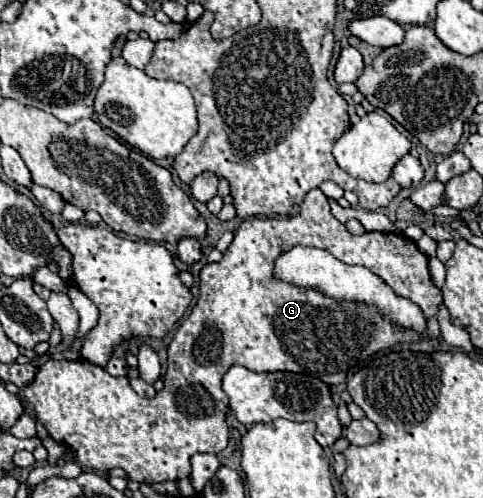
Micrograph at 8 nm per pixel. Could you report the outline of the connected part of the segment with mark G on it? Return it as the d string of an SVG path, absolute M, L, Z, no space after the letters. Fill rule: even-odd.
M310 190L302 202L302 210L300 214L292 216L292 218L248 218L240 224L240 228L236 230L234 234L234 240L232 244L228 246L228 250L224 252L222 260L218 264L206 264L200 272L200 300L198 304L192 308L190 316L180 324L180 328L176 330L170 346L168 346L168 370L166 370L166 376L164 376L164 388L160 392L156 392L154 398L138 398L138 394L130 388L128 384L128 378L114 378L110 376L104 368L96 366L96 364L90 364L88 360L80 358L80 360L48 360L44 364L38 366L36 370L36 376L34 380L20 388L20 394L22 394L22 400L28 404L30 412L36 416L36 420L46 428L46 432L50 434L52 440L56 442L62 442L70 448L74 448L74 452L78 454L78 462L86 468L92 468L92 470L98 470L98 472L106 472L106 470L112 470L112 468L122 468L126 470L126 474L136 480L136 482L168 482L168 480L176 480L176 478L182 478L182 476L188 476L190 474L190 458L196 454L196 452L220 452L226 448L228 444L228 426L226 426L226 412L228 412L228 396L224 394L222 390L222 376L226 374L226 370L234 364L242 364L242 366L248 366L248 370L256 370L256 372L278 372L278 370L284 370L284 372L300 372L300 374L310 374L310 376L318 376L322 378L326 384L342 384L346 380L346 374L358 366L358 362L366 360L368 356L384 350L384 348L390 348L394 344L400 344L400 342L418 342L422 338L438 338L440 336L440 328L438 328L438 320L436 320L436 312L438 312L438 306L442 304L442 292L432 284L430 280L430 272L428 272L428 258L416 248L416 244L412 240L408 240L406 236L398 236L398 234L390 234L390 232L366 232L362 236L354 236L346 230L346 226L342 222L338 222L332 212L330 212L330 204L328 204L328 198L318 190ZM296 244L302 244L302 246L314 246L314 248L324 248L328 252L332 252L334 256L338 256L338 260L346 262L346 264L362 264L366 266L368 270L372 270L374 274L378 274L380 278L386 280L388 286L392 286L392 290L398 294L398 296L404 296L408 300L412 300L414 304L418 304L426 316L428 316L428 332L424 336L418 336L416 332L412 330L398 330L394 328L382 314L378 314L374 308L368 308L364 304L352 304L352 302L336 302L336 300L330 300L326 298L324 294L316 292L316 290L302 290L298 286L292 286L292 284L286 284L286 282L280 282L280 280L274 280L274 260L290 250L292 246Z

